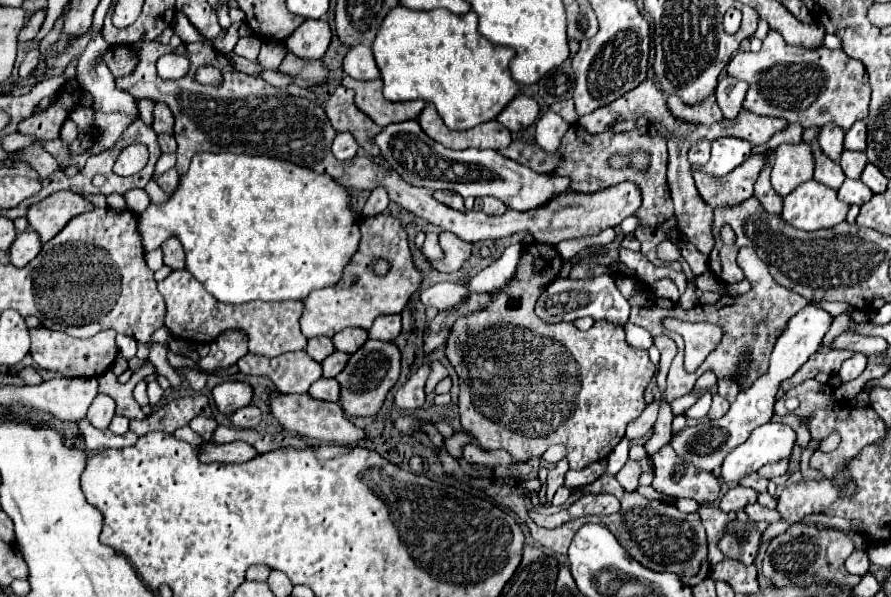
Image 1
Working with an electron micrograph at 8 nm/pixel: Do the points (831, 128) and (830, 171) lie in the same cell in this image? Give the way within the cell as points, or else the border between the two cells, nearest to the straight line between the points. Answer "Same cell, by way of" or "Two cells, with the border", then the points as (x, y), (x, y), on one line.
Two cells, with the border (817, 142), (820, 145), (821, 151), (823, 151), (823, 153), (827, 155), (829, 159), (838, 161)

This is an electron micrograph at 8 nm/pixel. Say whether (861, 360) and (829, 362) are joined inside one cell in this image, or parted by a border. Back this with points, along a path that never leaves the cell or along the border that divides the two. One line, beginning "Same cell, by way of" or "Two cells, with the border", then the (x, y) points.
Two cells, with the border (836, 376), (836, 374), (839, 372), (840, 366), (847, 359), (850, 359), (854, 355), (854, 352)

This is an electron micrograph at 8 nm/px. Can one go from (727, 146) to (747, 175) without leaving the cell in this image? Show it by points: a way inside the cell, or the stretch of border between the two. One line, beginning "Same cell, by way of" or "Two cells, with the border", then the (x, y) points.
Two cells, with the border (693, 174), (697, 171), (702, 171), (713, 177), (724, 177), (737, 167), (742, 166), (752, 154)

